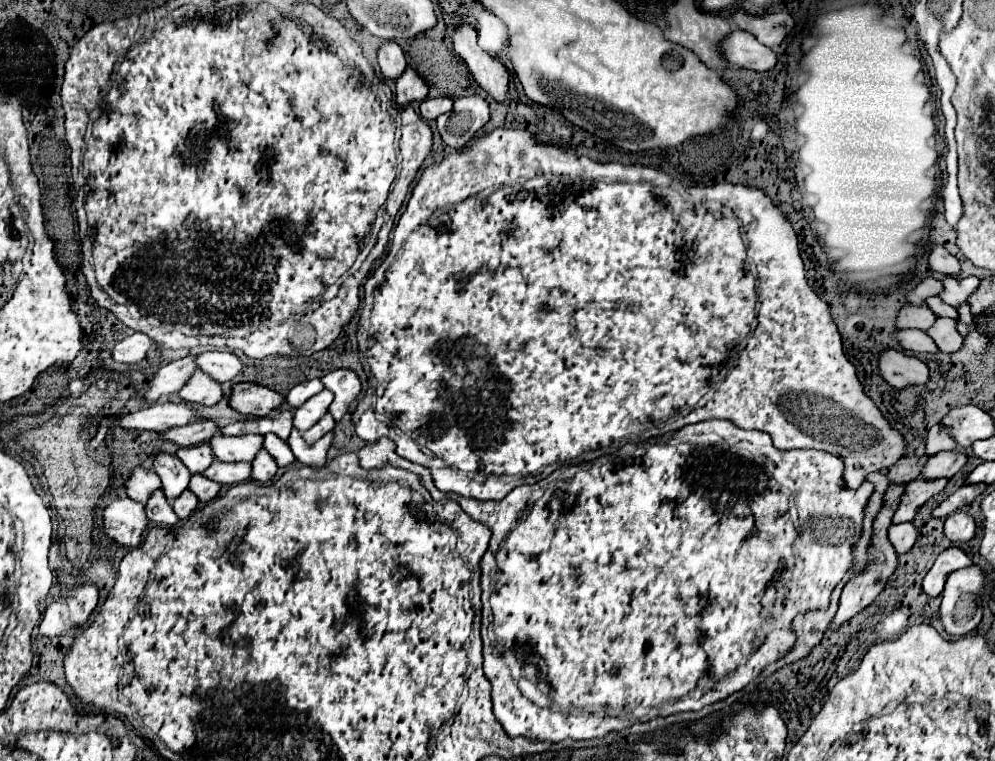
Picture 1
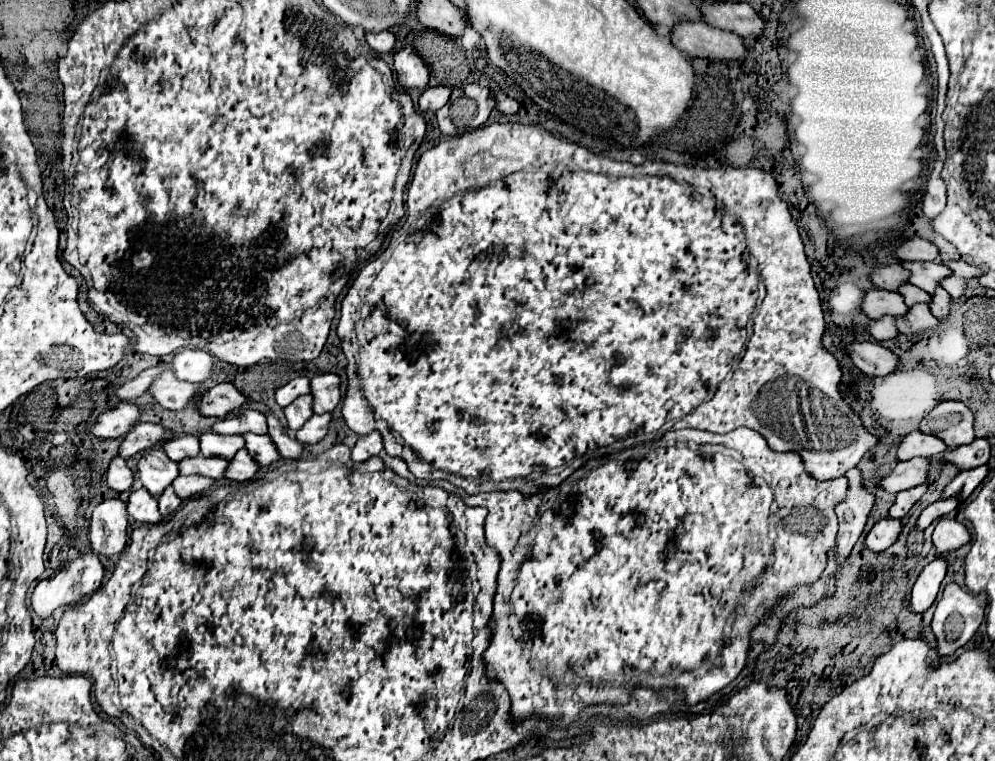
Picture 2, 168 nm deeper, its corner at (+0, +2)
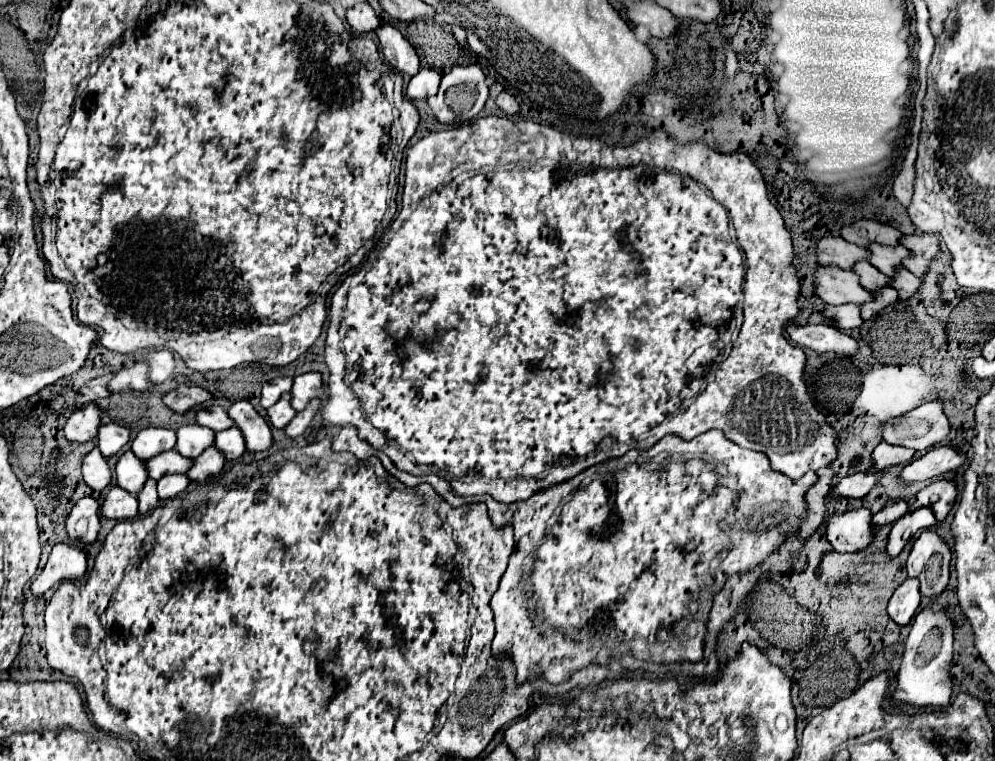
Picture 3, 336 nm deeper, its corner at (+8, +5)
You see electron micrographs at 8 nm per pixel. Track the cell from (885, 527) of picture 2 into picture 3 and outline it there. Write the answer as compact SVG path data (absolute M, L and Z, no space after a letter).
M859 508L845 514L833 514L827 522L827 538L837 552L865 550L875 538L871 510Z

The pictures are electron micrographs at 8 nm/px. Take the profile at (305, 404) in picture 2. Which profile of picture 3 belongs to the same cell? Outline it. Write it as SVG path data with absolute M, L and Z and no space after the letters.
M281 396L281 400L277 404L267 408L267 418L273 428L285 428L293 420L295 414L297 414L297 410L291 408L291 396Z

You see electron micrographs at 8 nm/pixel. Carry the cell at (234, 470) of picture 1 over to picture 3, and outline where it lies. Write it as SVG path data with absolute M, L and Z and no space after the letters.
M175 450L161 452L159 456L147 460L149 476L153 480L159 480L165 474L183 474L183 472L187 472L187 468L191 468L191 464L193 464L193 458L183 458Z

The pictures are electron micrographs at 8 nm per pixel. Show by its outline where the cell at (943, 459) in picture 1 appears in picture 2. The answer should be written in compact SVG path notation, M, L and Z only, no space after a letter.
M917 457L911 461L897 463L895 469L887 477L877 481L877 485L887 493L899 493L899 491L905 491L905 489L925 483L927 471L929 471L929 461Z

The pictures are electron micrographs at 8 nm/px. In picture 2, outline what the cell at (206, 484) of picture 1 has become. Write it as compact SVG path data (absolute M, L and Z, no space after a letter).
M187 475L187 477L175 479L171 485L175 489L175 495L181 501L187 501L187 499L207 491L213 485L213 479L207 479L207 477L201 477L201 475Z

